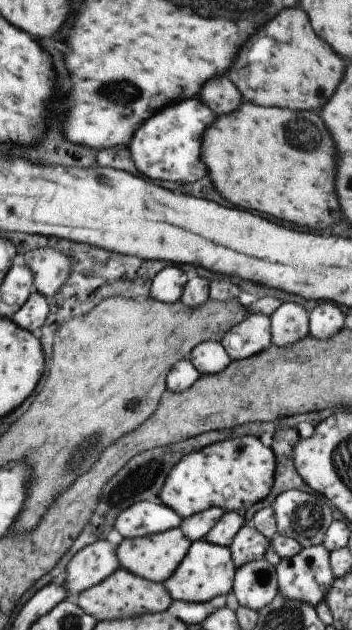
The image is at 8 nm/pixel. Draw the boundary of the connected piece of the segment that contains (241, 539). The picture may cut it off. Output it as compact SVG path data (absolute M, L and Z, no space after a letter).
M244 523L238 528L238 532L234 534L234 538L228 546L232 563L238 567L246 562L263 558L264 552L268 548L268 541L250 524Z

